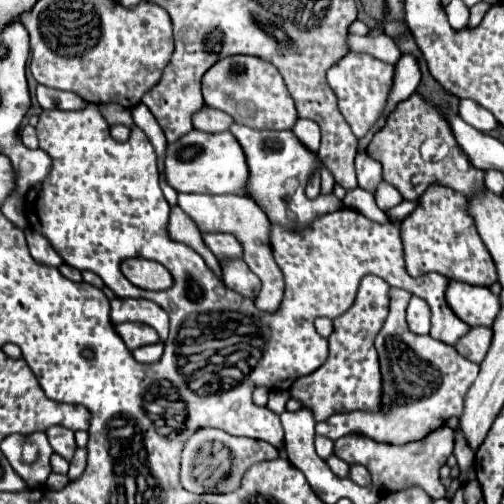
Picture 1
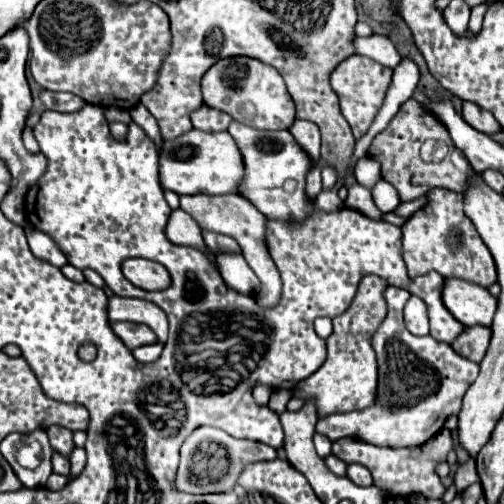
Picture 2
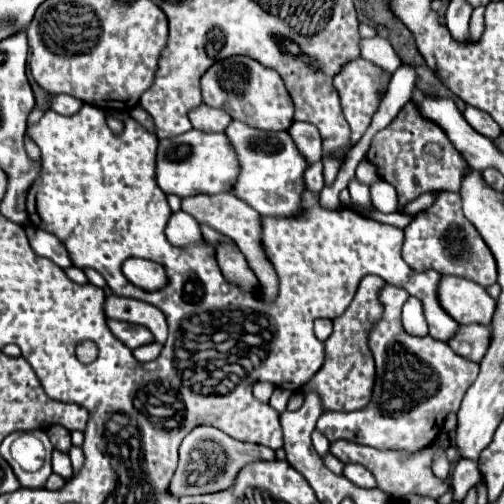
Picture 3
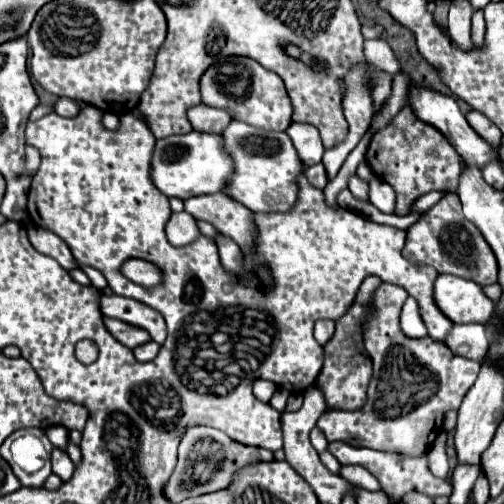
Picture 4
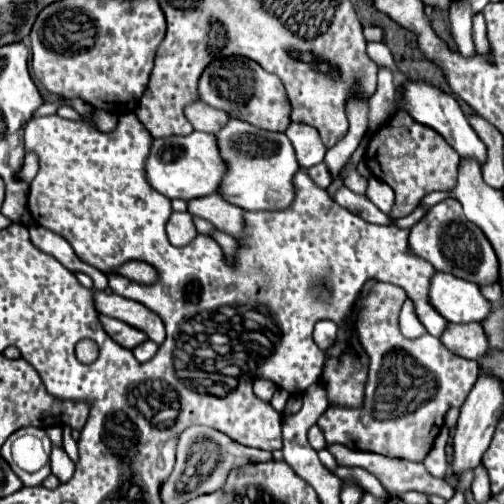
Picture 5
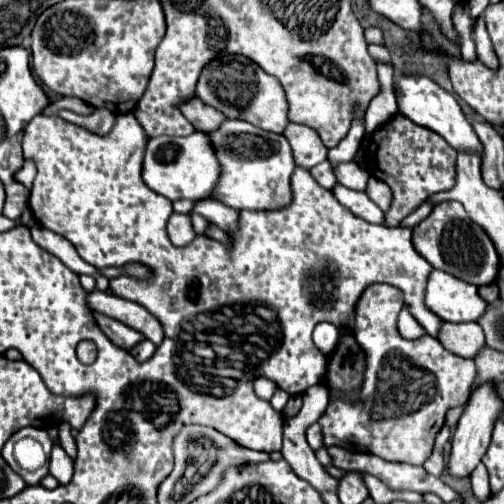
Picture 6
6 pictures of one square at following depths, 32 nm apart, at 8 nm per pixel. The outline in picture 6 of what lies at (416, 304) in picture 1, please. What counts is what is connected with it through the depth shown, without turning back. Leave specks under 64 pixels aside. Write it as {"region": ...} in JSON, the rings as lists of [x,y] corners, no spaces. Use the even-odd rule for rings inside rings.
{"region":[[[406,306],[402,308],[400,318],[398,318],[398,330],[400,330],[400,334],[402,334],[404,338],[408,338],[408,340],[416,340],[416,338],[420,338],[420,336],[426,334],[424,328],[418,324],[418,320],[410,314],[410,310],[408,310]]]}

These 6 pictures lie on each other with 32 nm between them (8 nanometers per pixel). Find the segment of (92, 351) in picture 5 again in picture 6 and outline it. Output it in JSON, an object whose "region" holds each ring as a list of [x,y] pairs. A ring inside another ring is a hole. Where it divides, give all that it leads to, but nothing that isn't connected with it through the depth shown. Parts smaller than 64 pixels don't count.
{"region":[[[90,340],[80,342],[80,360],[92,364],[96,360],[96,344]]]}

